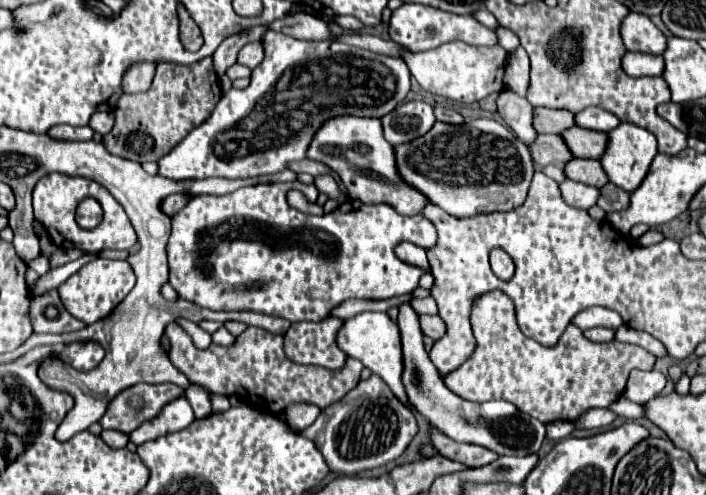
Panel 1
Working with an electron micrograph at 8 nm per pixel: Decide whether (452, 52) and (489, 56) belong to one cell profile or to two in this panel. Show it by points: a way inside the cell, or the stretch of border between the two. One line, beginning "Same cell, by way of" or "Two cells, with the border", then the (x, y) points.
Same cell, by way of (471, 57)

